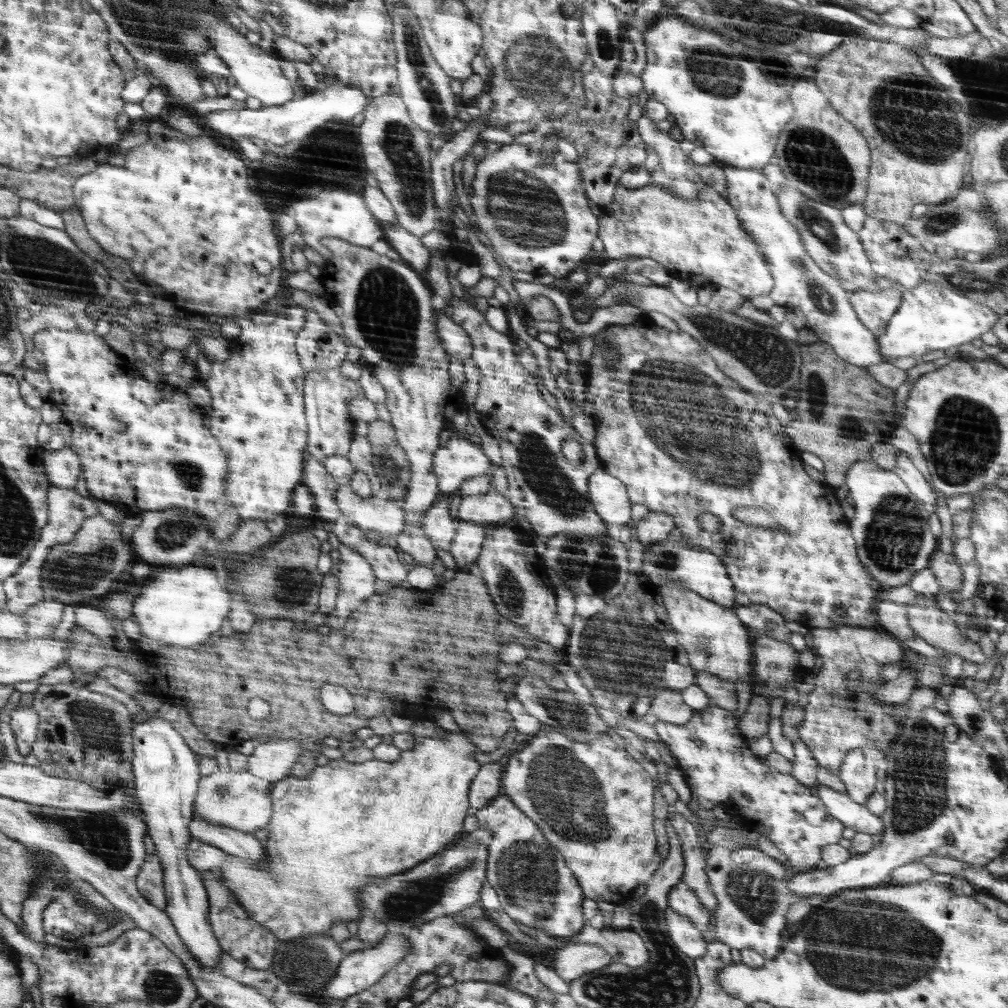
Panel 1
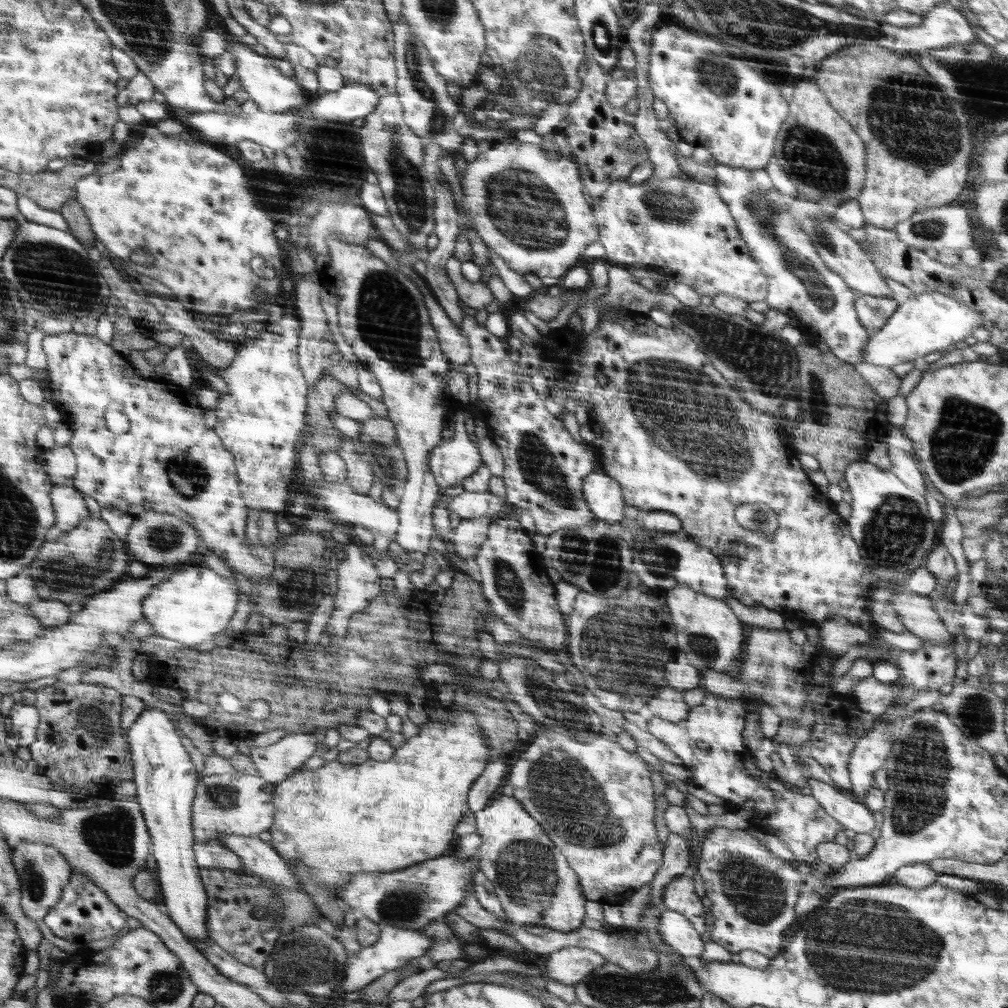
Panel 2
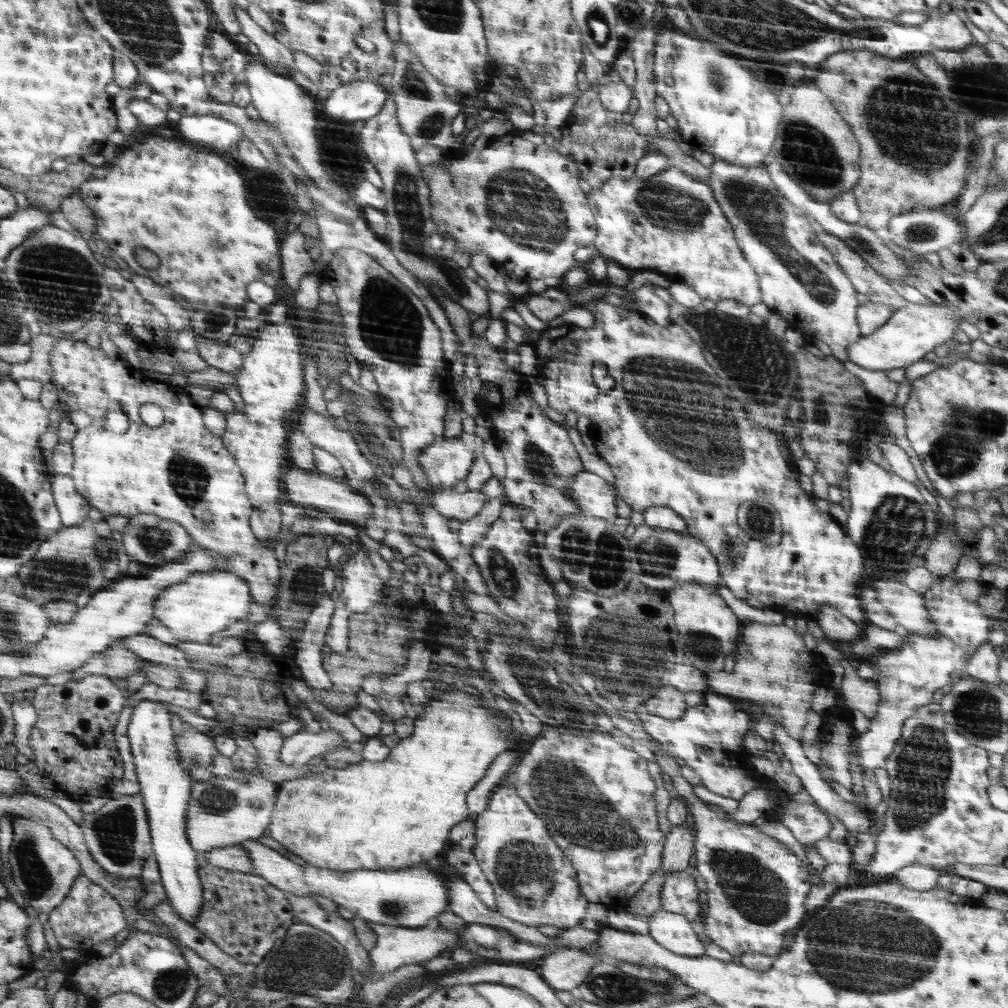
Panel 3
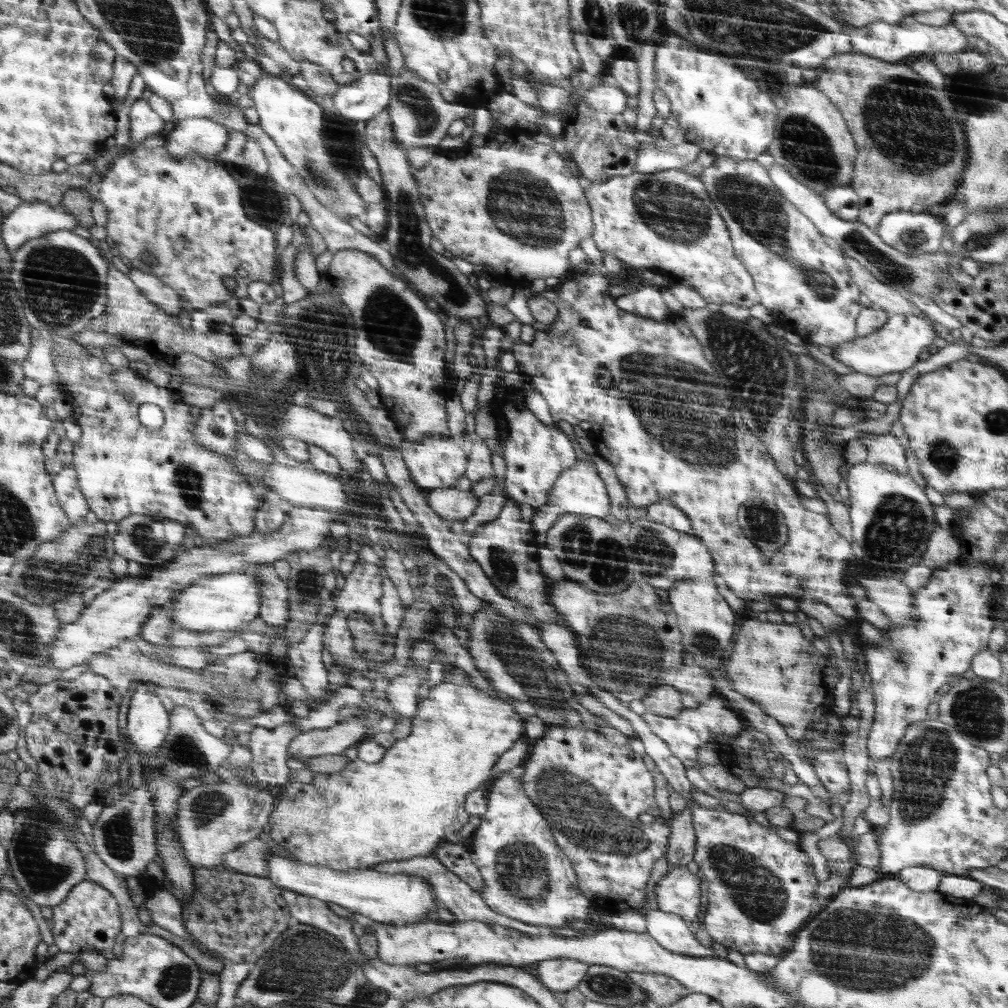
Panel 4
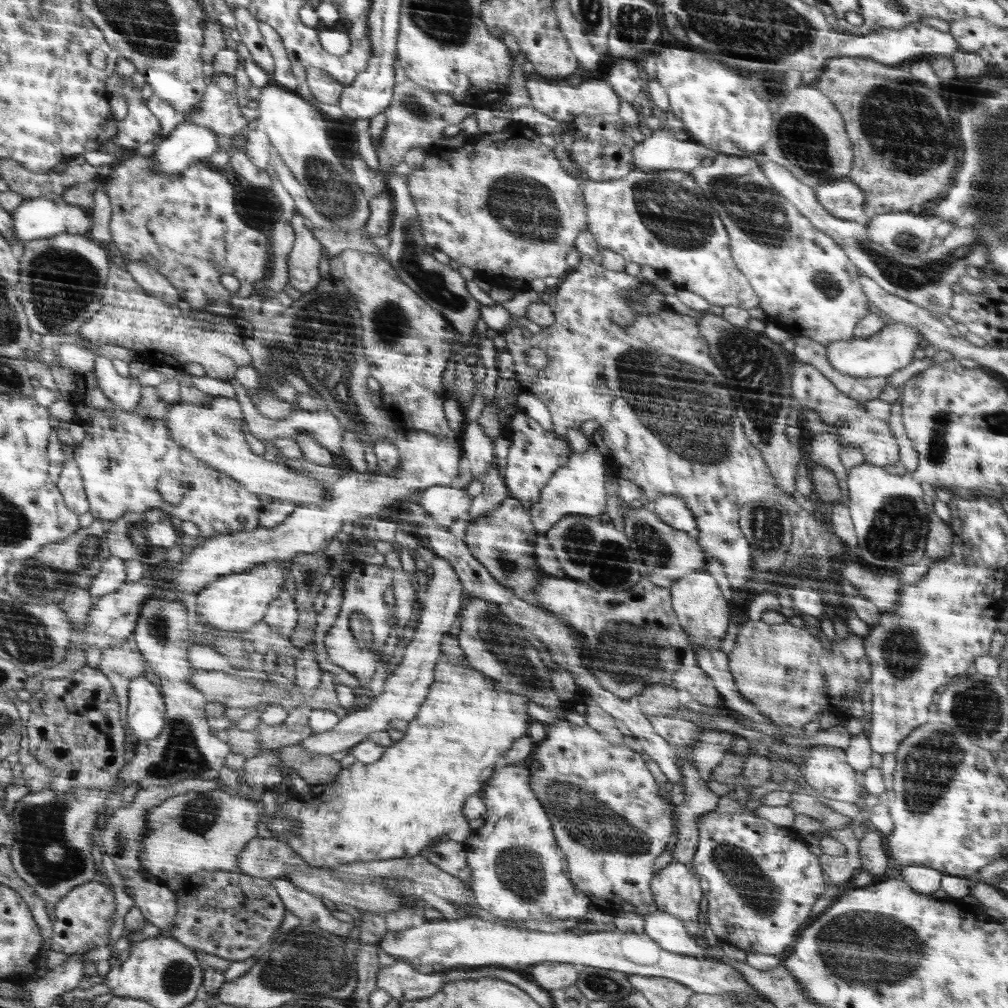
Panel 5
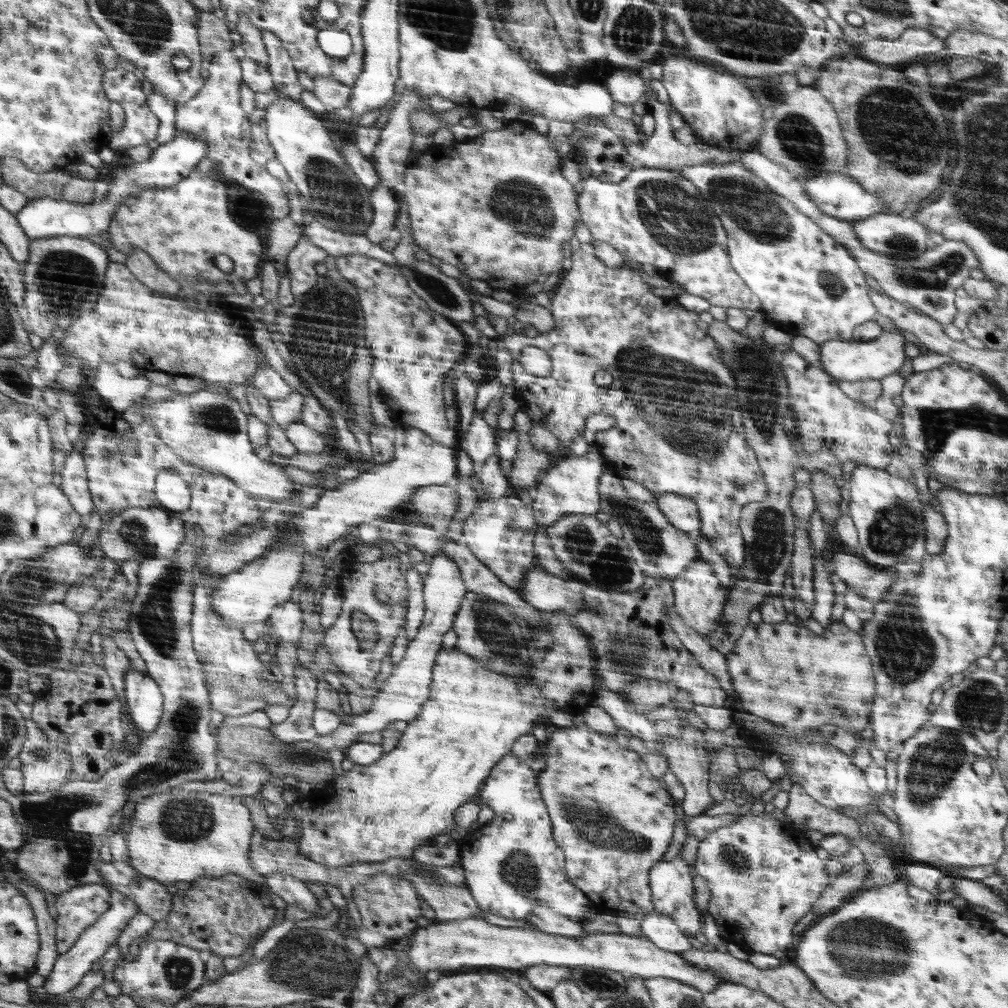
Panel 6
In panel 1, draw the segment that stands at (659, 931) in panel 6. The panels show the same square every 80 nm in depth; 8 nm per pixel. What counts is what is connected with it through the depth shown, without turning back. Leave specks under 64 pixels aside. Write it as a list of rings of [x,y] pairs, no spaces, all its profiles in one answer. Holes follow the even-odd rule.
[[[672,909],[668,910],[666,919],[669,925],[669,936],[686,956],[697,960],[706,954],[707,942],[702,937],[701,930],[698,930],[691,920]]]

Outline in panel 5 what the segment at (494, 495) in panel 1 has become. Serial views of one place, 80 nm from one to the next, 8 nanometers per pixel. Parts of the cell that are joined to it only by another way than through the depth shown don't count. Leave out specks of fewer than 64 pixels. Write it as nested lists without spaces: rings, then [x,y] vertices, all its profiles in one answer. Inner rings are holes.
[[[448,486],[431,487],[419,491],[419,505],[433,518],[434,524],[450,527],[452,522],[458,518],[465,518],[468,515],[468,509],[471,507],[472,498],[466,494],[466,490],[452,488]]]

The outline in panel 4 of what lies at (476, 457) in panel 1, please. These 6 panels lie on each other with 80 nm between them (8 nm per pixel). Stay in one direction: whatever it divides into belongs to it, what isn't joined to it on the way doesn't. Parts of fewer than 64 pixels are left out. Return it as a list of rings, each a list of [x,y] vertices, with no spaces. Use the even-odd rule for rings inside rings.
[[[454,437],[423,438],[413,443],[406,438],[400,443],[399,451],[414,479],[416,487],[422,490],[455,487],[454,482],[464,474],[468,467],[469,456],[454,444]]]

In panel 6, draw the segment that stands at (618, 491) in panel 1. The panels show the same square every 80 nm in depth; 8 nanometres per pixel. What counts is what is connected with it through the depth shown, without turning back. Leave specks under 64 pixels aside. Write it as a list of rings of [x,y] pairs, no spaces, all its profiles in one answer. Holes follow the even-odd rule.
[[[596,444],[590,446],[584,456],[565,454],[550,470],[542,476],[540,484],[535,488],[532,497],[533,515],[538,527],[548,528],[566,515],[595,515],[601,510],[600,480],[607,465],[602,462]]]

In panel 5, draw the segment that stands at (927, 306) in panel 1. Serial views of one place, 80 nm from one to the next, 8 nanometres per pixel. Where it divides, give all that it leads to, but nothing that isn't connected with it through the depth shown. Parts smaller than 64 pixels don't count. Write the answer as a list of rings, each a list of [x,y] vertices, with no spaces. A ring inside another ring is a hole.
[[[892,320],[881,332],[873,334],[866,339],[851,339],[834,342],[826,345],[828,362],[842,374],[850,376],[877,377],[890,376],[893,372],[907,367],[914,359],[914,351],[920,348],[924,339],[917,328],[909,324]]]

